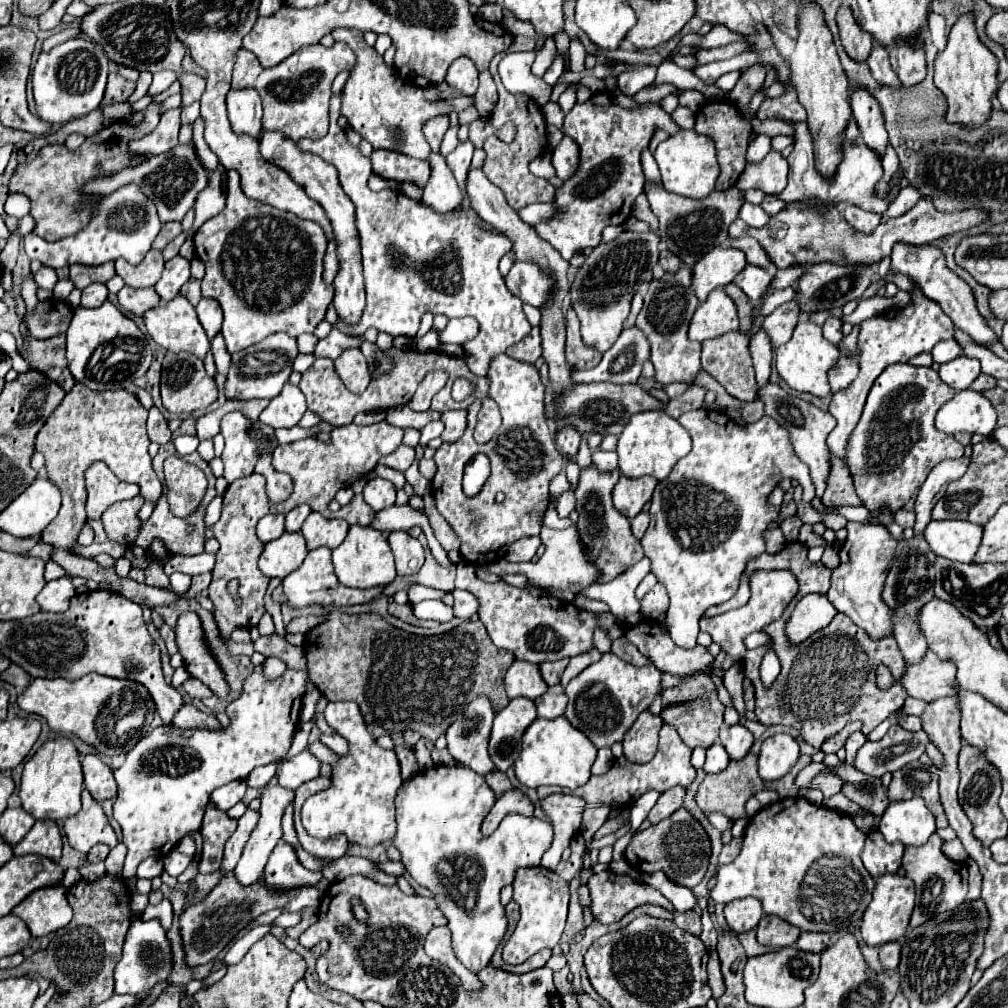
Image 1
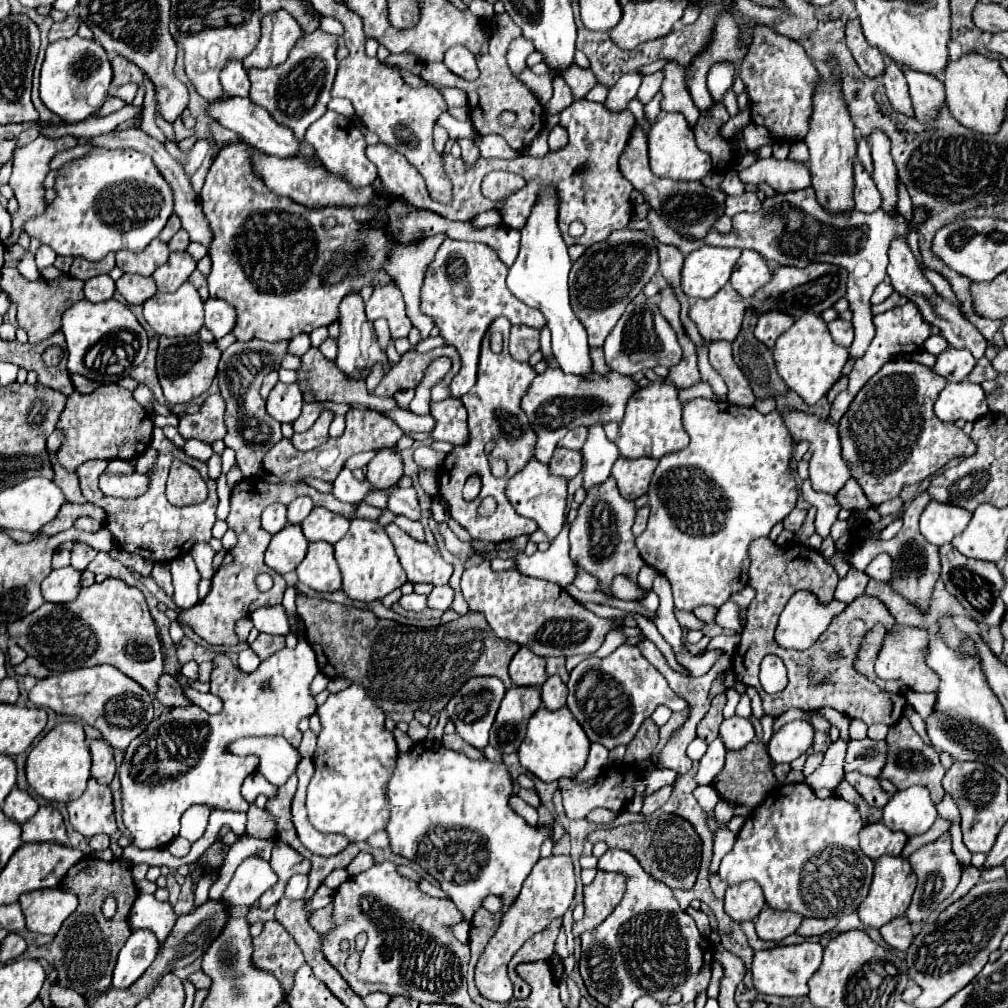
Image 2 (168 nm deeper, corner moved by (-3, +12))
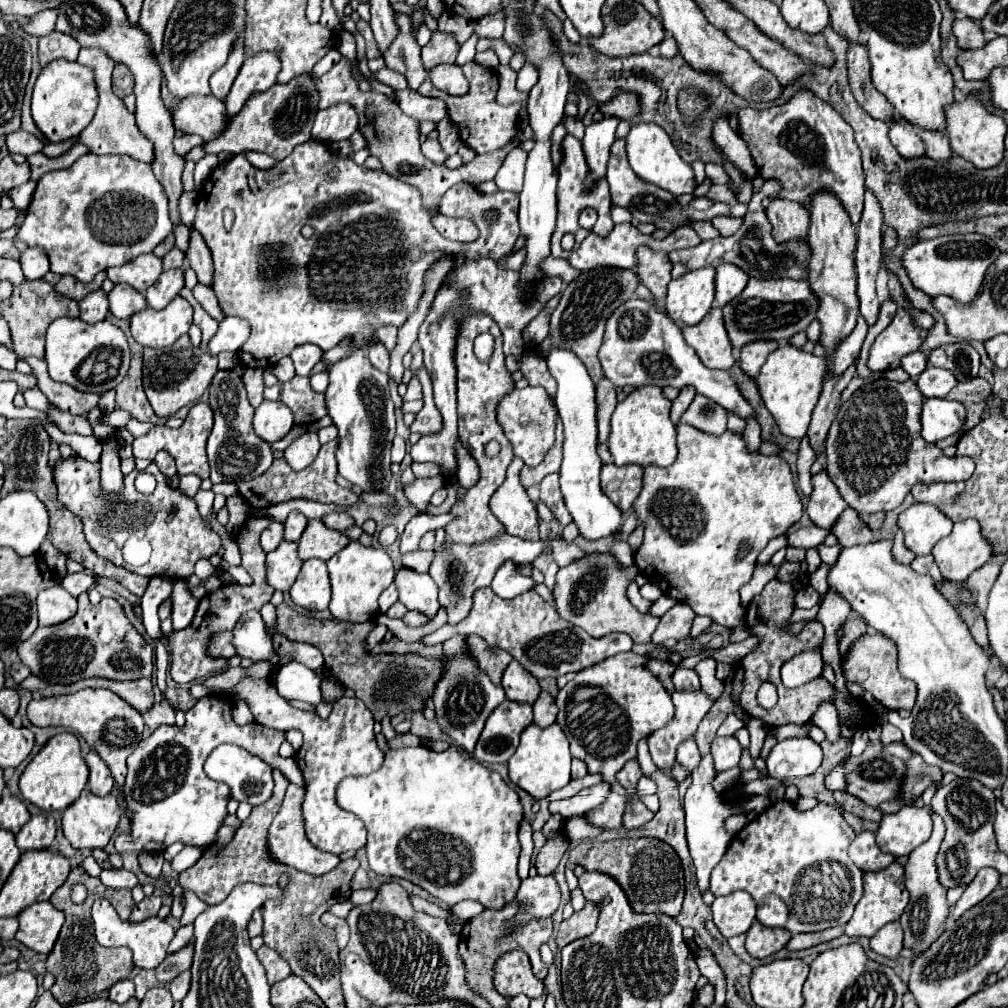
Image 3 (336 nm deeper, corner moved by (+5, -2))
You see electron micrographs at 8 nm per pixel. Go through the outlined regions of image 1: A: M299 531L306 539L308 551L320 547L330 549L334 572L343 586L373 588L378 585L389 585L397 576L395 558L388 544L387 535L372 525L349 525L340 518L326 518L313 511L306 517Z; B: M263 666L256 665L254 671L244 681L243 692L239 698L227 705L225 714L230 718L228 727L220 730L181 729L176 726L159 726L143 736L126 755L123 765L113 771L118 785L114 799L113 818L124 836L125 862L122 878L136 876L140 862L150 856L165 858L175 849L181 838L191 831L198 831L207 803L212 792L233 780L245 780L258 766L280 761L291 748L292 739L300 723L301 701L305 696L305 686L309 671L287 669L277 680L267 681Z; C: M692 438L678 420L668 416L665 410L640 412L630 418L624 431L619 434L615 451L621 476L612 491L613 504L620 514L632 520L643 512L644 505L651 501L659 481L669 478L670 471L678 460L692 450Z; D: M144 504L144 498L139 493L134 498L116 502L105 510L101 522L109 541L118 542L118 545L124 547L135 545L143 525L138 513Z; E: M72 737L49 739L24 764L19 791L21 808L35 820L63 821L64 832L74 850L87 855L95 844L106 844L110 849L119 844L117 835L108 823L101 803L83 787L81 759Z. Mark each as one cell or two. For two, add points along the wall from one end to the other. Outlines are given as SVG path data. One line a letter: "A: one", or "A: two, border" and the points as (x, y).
A: two, border (349, 525), (345, 537), (331, 551)
B: one
C: two, border (621, 475), (635, 478), (646, 474), (653, 476), (658, 481)
D: one
E: two, border (83, 788), (80, 793), (80, 809), (63, 821)

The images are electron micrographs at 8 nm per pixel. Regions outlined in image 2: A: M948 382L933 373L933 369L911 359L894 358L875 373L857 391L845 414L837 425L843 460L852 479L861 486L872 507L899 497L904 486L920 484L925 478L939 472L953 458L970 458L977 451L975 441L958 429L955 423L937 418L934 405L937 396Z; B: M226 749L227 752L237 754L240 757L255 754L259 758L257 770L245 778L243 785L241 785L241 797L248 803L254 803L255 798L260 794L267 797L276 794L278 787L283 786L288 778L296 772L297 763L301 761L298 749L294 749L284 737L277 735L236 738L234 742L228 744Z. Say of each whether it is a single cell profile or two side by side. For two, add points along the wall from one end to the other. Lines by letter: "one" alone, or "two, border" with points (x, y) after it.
A: one
B: two, border (256, 771), (267, 781), (277, 787)

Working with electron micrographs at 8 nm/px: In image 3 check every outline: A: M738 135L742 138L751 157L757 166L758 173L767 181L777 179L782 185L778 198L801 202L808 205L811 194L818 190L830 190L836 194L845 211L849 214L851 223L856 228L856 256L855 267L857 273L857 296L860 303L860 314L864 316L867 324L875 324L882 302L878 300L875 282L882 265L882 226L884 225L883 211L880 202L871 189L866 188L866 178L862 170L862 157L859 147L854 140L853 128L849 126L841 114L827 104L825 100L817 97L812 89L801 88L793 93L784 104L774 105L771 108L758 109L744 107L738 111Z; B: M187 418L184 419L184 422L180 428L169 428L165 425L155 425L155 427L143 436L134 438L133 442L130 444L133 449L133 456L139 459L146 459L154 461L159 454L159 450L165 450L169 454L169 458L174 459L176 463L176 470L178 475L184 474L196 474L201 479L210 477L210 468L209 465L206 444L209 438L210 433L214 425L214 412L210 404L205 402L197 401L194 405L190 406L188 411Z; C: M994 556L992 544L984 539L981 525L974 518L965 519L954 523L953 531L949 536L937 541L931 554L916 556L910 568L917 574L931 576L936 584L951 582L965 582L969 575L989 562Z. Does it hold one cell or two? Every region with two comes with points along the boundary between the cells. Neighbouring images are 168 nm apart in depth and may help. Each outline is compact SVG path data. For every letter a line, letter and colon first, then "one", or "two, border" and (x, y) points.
A: two, border (866, 188), (863, 192), (863, 206), (856, 228)
B: one
C: two, border (932, 554), (934, 562), (945, 581)

